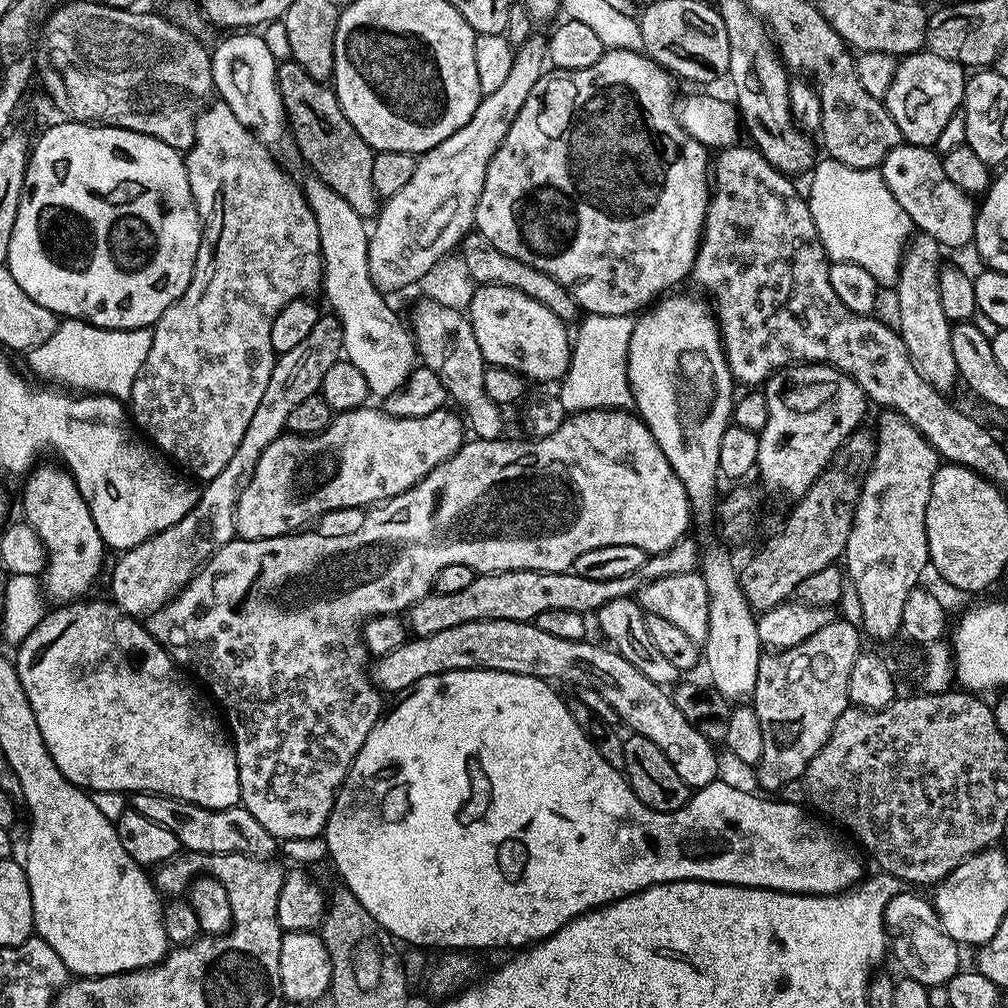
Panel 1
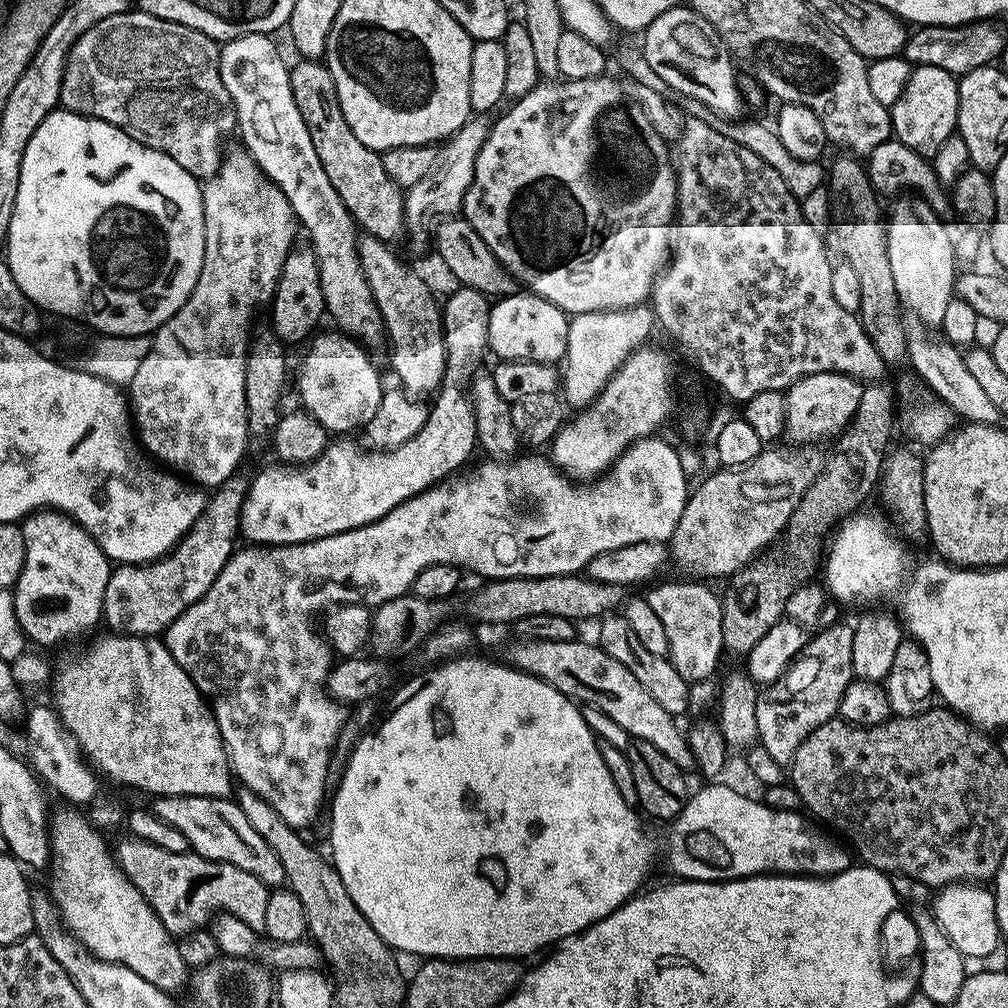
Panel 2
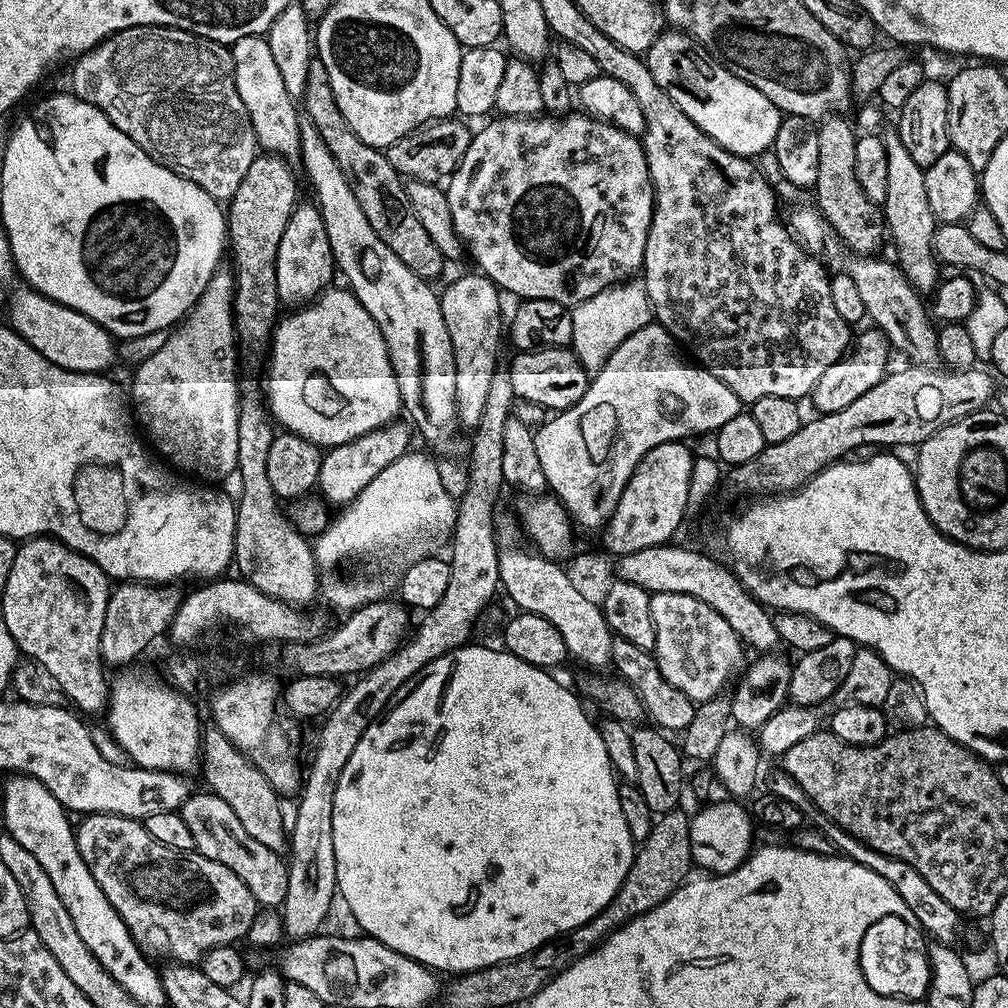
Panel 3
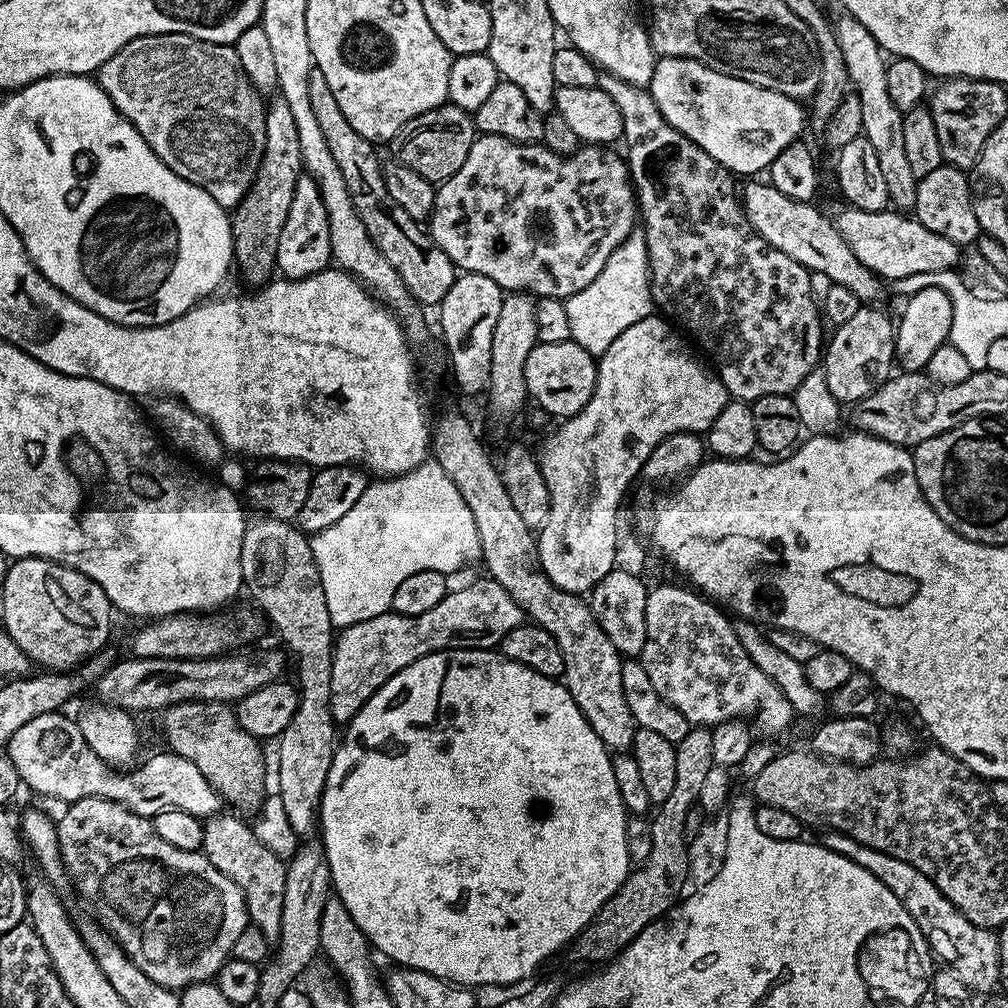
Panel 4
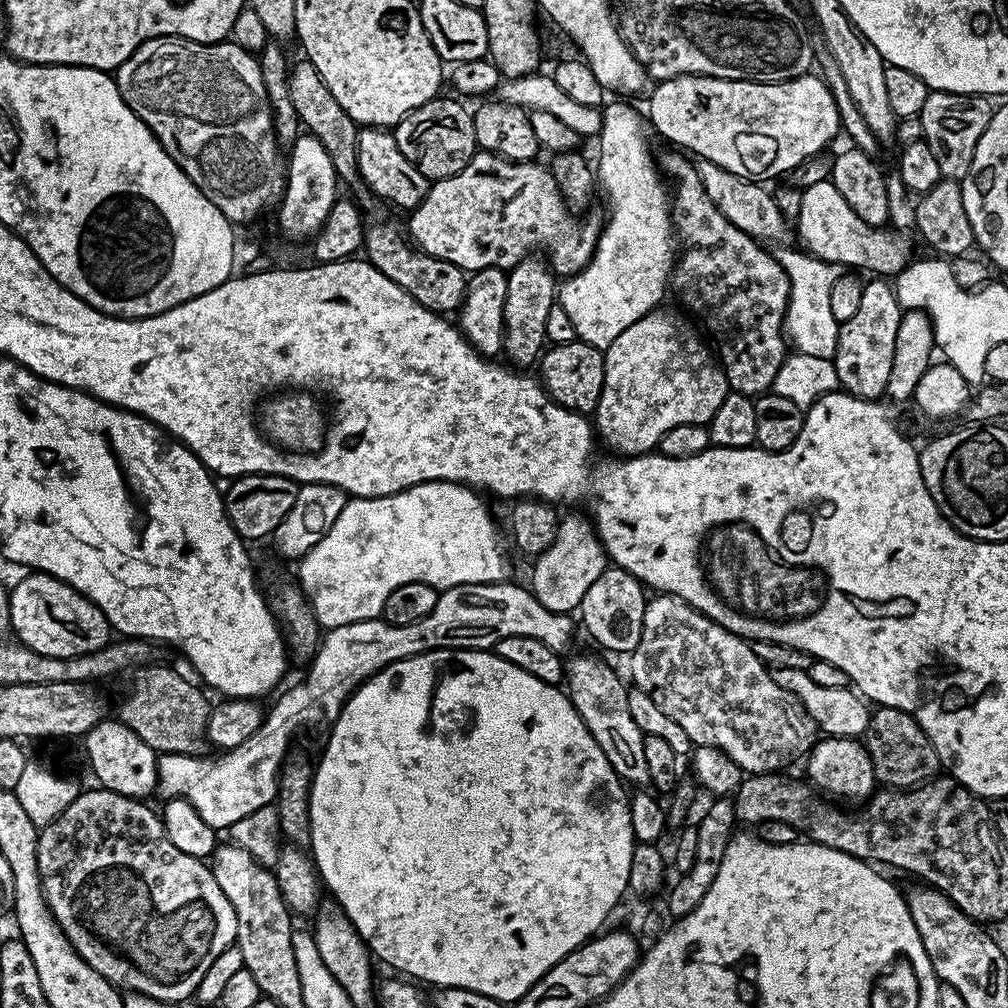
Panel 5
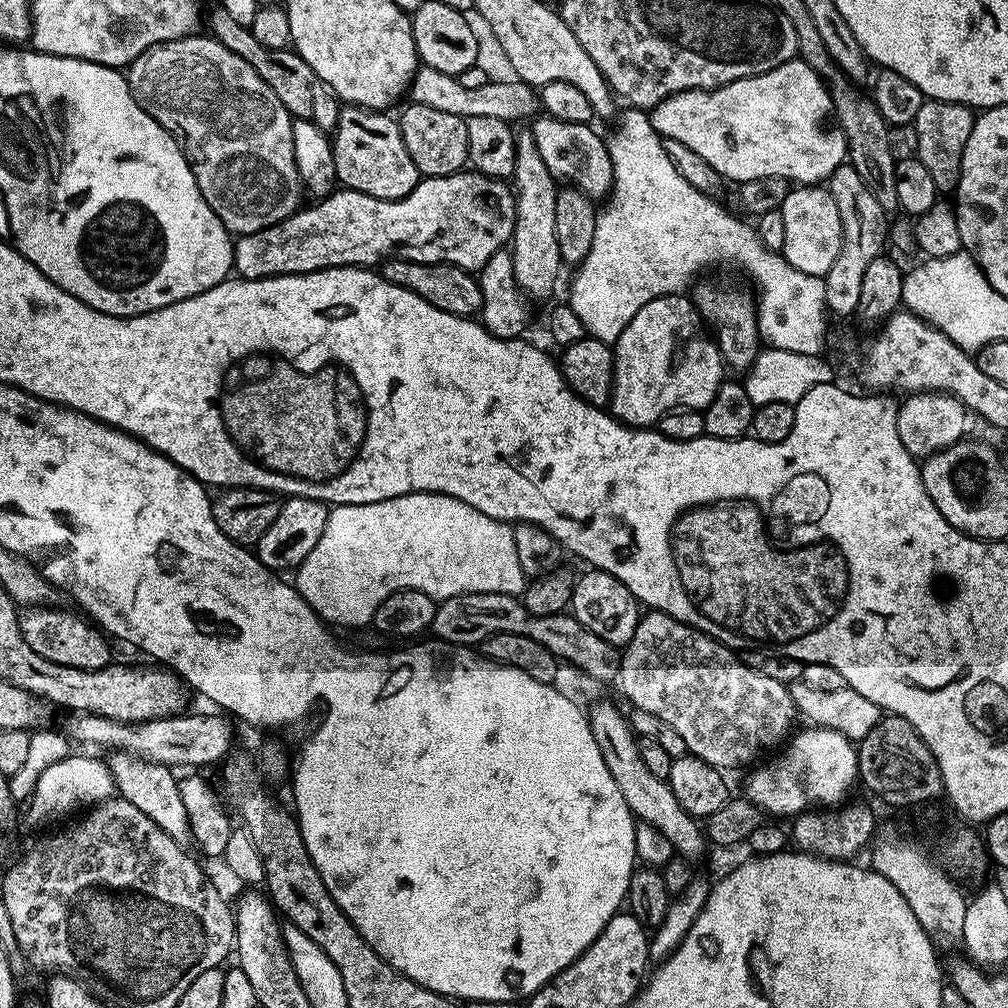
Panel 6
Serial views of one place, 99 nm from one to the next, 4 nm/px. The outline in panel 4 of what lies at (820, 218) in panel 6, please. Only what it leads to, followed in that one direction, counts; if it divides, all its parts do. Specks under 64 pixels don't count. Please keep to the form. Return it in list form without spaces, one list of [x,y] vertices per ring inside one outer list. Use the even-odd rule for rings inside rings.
[[[851,206],[845,209],[838,218],[835,217],[836,227],[846,238],[855,257],[885,281],[895,282],[915,274],[920,277],[940,274],[954,267],[960,260],[962,250],[958,244],[942,234],[928,230],[915,217],[896,210],[860,209]]]

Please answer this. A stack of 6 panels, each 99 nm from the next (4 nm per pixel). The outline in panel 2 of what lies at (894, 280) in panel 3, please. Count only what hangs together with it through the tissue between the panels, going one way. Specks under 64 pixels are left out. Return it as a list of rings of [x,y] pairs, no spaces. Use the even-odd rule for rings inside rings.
[[[912,322],[907,325],[908,332],[908,355],[907,363],[912,363],[912,368],[917,372],[919,379],[923,381],[927,388],[936,395],[936,399],[943,402],[947,408],[951,408],[961,421],[969,424],[995,424],[1001,423],[1002,417],[998,406],[994,406],[994,402],[990,402],[990,397],[983,392],[980,383],[970,375],[970,370],[966,370],[966,362],[964,361],[964,352],[951,344],[950,341],[941,338],[939,335],[933,334],[929,329],[925,328],[919,322]]]

